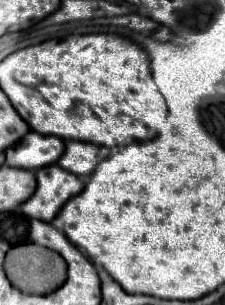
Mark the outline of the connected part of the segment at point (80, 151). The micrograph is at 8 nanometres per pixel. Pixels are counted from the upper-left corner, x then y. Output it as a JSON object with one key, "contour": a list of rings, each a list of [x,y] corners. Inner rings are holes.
{"contour":[[[67,141],[65,153],[57,161],[63,169],[67,169],[73,175],[91,175],[91,171],[109,157],[109,149],[93,143],[83,141]]]}

